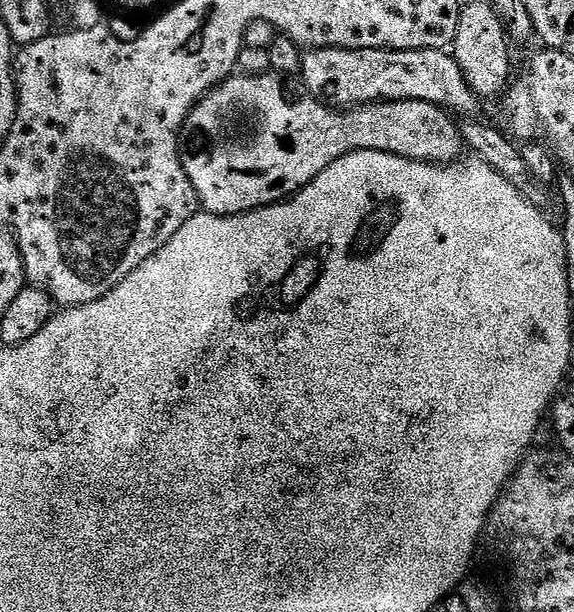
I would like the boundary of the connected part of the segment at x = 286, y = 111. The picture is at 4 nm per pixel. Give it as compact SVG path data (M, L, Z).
M232 75L228 77L222 85L216 85L215 88L210 89L208 93L191 108L191 113L187 117L187 122L183 125L183 132L181 134L181 156L183 158L183 165L195 165L195 169L201 169L201 167L203 167L203 169L209 169L209 171L207 171L209 177L211 177L211 175L231 175L231 187L241 187L241 193L263 193L264 206L273 205L277 201L295 196L300 189L306 187L317 175L321 175L321 171L325 171L325 167L329 167L329 163L341 159L347 153L352 153L354 149L381 151L382 153L392 153L398 157L404 157L410 161L430 161L432 163L450 163L458 161L462 154L459 152L464 152L465 142L457 121L455 125L454 119L456 120L456 118L452 116L448 110L437 105L430 105L428 101L376 101L370 105L354 106L350 112L347 112L340 111L338 108L328 105L326 101L313 97L306 91L300 92L301 95L298 97L293 90L287 89L287 85L283 81L286 80L279 75L264 75L261 77Z

